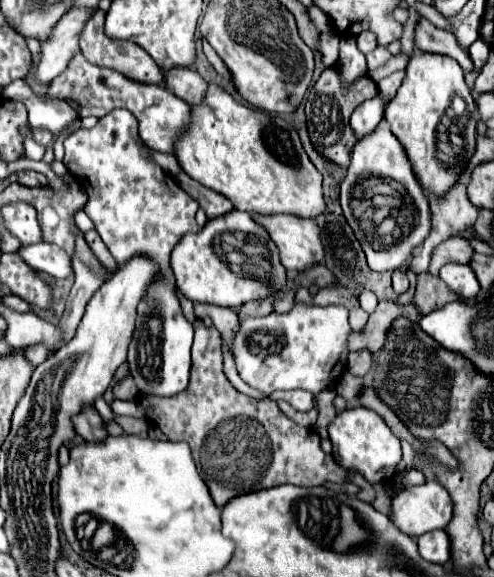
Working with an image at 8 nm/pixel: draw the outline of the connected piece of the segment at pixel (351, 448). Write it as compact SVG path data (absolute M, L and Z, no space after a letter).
M363 406L345 408L343 412L339 412L329 424L329 438L333 442L335 462L347 470L361 472L371 484L385 482L385 478L389 478L391 472L395 472L395 466L401 460L399 438L389 430L385 420L377 412L367 410Z

